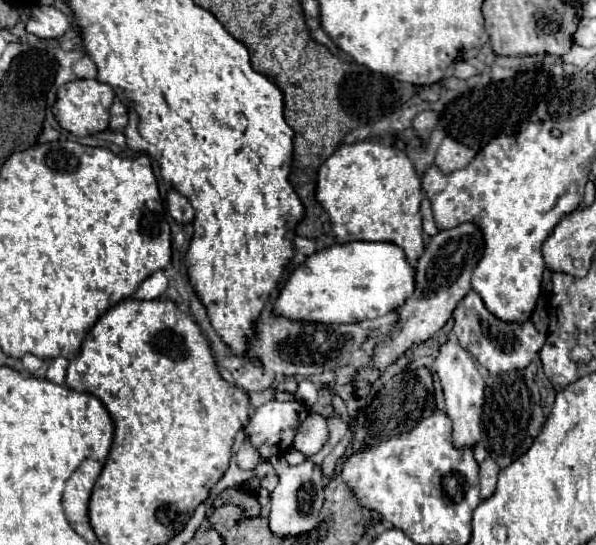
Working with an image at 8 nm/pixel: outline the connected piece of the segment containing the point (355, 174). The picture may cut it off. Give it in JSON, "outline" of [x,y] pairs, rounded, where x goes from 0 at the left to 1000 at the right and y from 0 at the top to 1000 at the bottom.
{"outline":[[[619,251],[589,266],[572,266],[539,306],[532,328],[532,369],[552,391],[565,446],[586,442],[659,442],[676,453],[683,475],[696,483],[713,457],[703,380],[710,365],[706,325],[680,277],[639,266],[636,251]]]}

